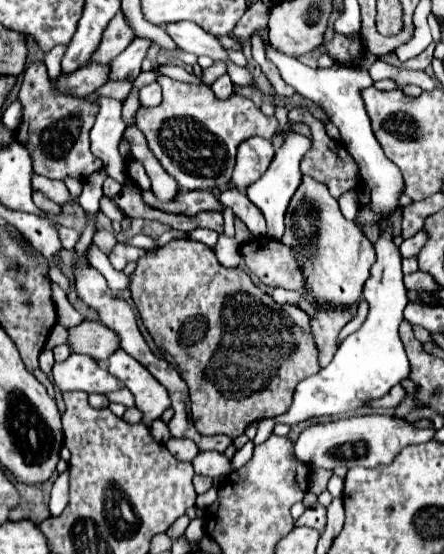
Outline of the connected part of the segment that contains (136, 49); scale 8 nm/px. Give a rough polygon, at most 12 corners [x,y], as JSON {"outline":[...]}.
{"outline":[[135,37],[115,61],[111,81],[141,73],[151,39]]}

